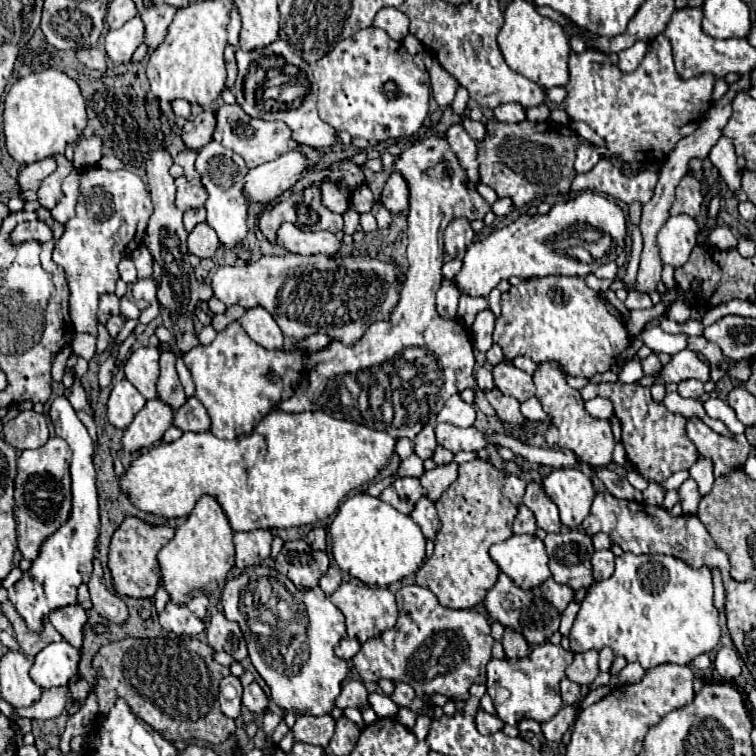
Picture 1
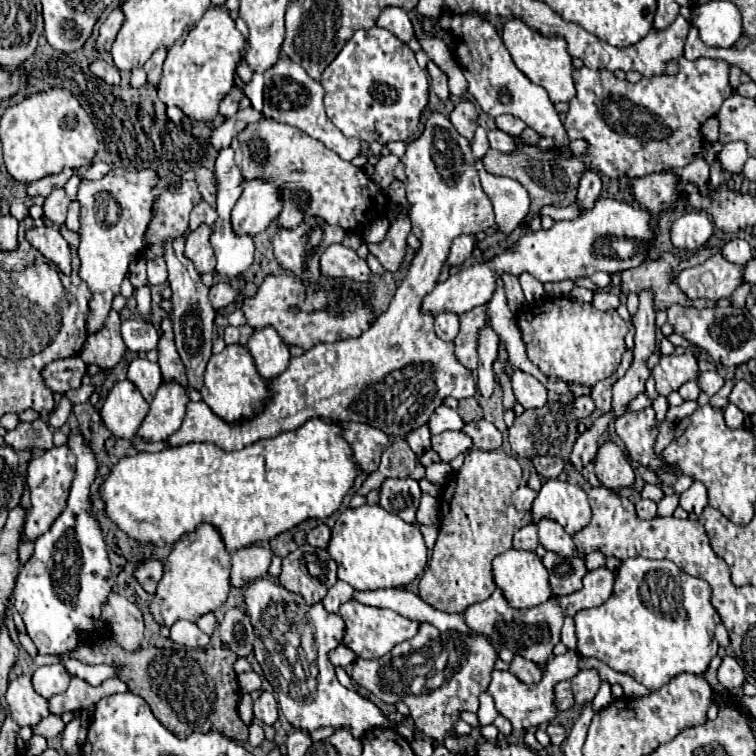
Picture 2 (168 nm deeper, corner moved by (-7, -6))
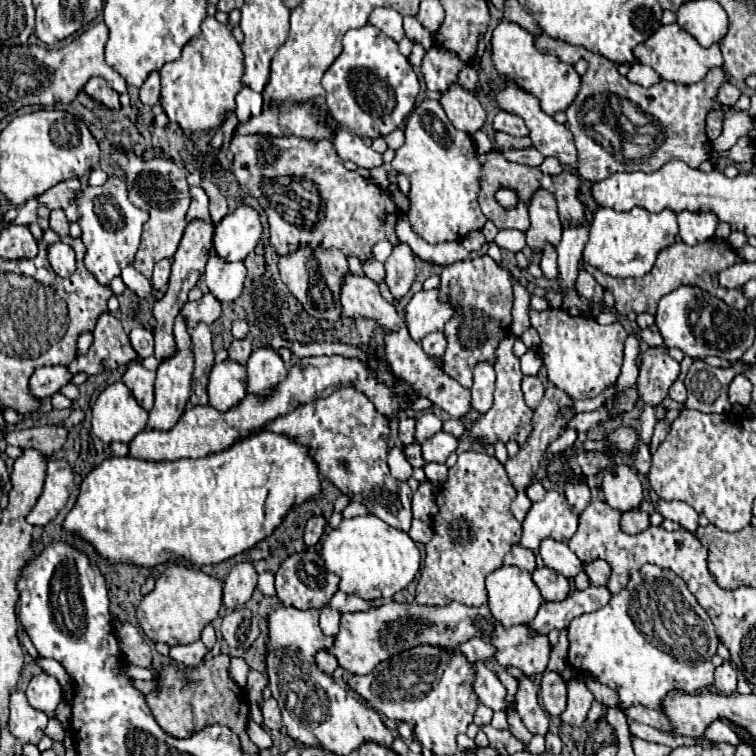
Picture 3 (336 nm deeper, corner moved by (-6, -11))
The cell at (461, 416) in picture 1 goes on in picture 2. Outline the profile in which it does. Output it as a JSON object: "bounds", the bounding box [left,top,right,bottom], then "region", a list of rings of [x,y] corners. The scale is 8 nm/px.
{"bounds":[428,406,464,434],"region":[[[438,406],[428,420],[430,434],[440,434],[444,430],[462,430],[462,426],[464,420],[460,418],[460,414],[448,406]]]}

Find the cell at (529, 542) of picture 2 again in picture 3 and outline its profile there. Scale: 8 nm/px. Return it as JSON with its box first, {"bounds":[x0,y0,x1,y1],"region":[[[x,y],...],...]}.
{"bounds":[505,545,535,571],"region":[[[515,545],[511,547],[511,551],[505,555],[505,565],[517,565],[521,569],[527,569],[527,571],[535,571],[535,553],[533,551],[527,551],[527,547],[521,547],[521,545]]]}

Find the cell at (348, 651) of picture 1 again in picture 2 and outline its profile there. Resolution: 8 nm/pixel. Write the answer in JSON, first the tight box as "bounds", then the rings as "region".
{"bounds":[328,644,356,668],"region":[[[340,644],[334,652],[330,652],[330,654],[328,654],[328,660],[330,660],[334,666],[342,666],[342,668],[344,668],[344,666],[352,664],[352,662],[356,660],[356,656],[352,654],[352,650],[348,650],[346,646],[342,646],[342,644]]]}

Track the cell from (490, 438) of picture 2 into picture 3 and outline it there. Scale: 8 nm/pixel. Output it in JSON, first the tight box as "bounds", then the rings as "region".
{"bounds":[443,419,467,439],"region":[[[449,419],[449,421],[443,423],[443,431],[451,433],[451,435],[455,435],[459,439],[461,435],[467,433],[467,427],[465,427],[465,423],[461,419]]]}

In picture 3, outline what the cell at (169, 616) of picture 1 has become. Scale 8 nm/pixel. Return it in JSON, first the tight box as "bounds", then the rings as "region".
{"bounds":[169,641,207,667],"region":[[[195,641],[195,643],[189,643],[189,645],[173,645],[169,655],[173,661],[185,665],[185,667],[195,667],[203,661],[207,653],[207,647],[203,647],[203,641]]]}

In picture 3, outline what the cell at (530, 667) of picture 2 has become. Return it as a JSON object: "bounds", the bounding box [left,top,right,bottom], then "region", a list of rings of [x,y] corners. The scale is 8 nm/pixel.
{"bounds":[515,675,549,735],"region":[[[527,675],[519,677],[519,689],[515,693],[515,707],[521,715],[521,721],[525,723],[525,727],[531,733],[545,735],[547,727],[549,727],[549,715],[539,705],[537,693],[539,693],[539,687],[531,677],[527,677]]]}

